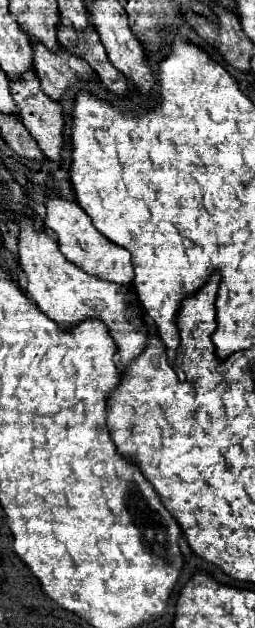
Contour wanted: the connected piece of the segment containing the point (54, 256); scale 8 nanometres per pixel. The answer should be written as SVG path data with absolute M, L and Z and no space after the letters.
M22 213L22 217L18 219L18 227L18 263L28 275L26 291L36 301L36 305L62 327L72 327L74 323L86 317L102 319L118 345L120 367L124 363L128 365L138 353L142 353L142 349L146 347L146 325L142 311L138 307L130 307L130 287L96 279L92 275L86 275L82 269L74 267L74 263L70 263L58 251L58 243L50 237L50 233L38 223L38 219L32 213Z

